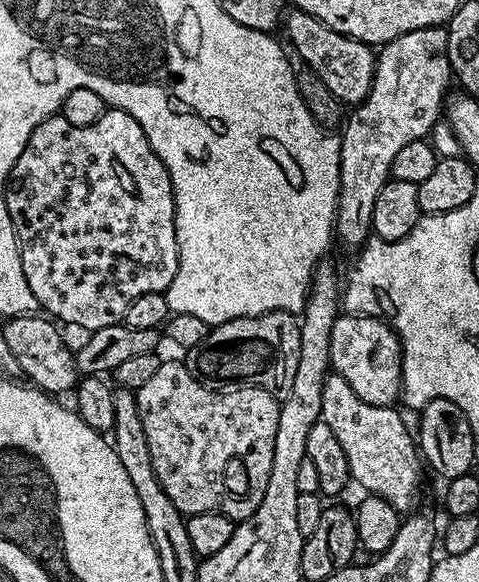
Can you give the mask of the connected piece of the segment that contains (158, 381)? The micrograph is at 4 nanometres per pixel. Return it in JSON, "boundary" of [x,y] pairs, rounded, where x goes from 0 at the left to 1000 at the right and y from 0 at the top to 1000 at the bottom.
{"boundary":[[[344,619],[315,656],[284,668],[299,739],[315,766],[324,814],[357,863],[388,888],[455,880],[489,897],[516,892],[549,863],[557,821],[566,821],[566,787],[574,787],[574,739],[582,739],[587,698],[568,674],[526,663],[495,663],[489,674],[451,674],[451,665],[409,653],[384,624]]]}

